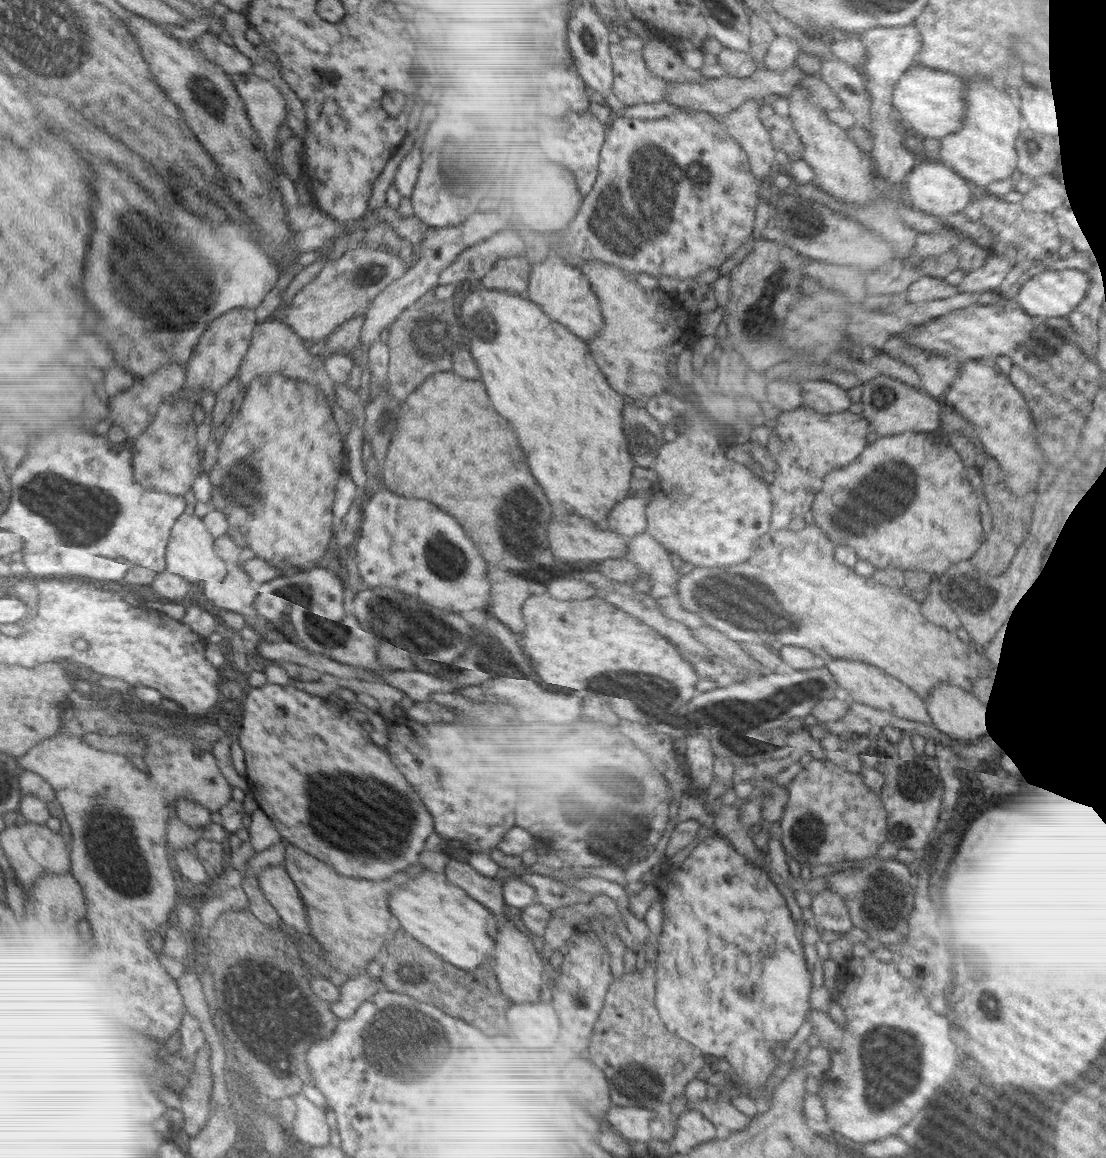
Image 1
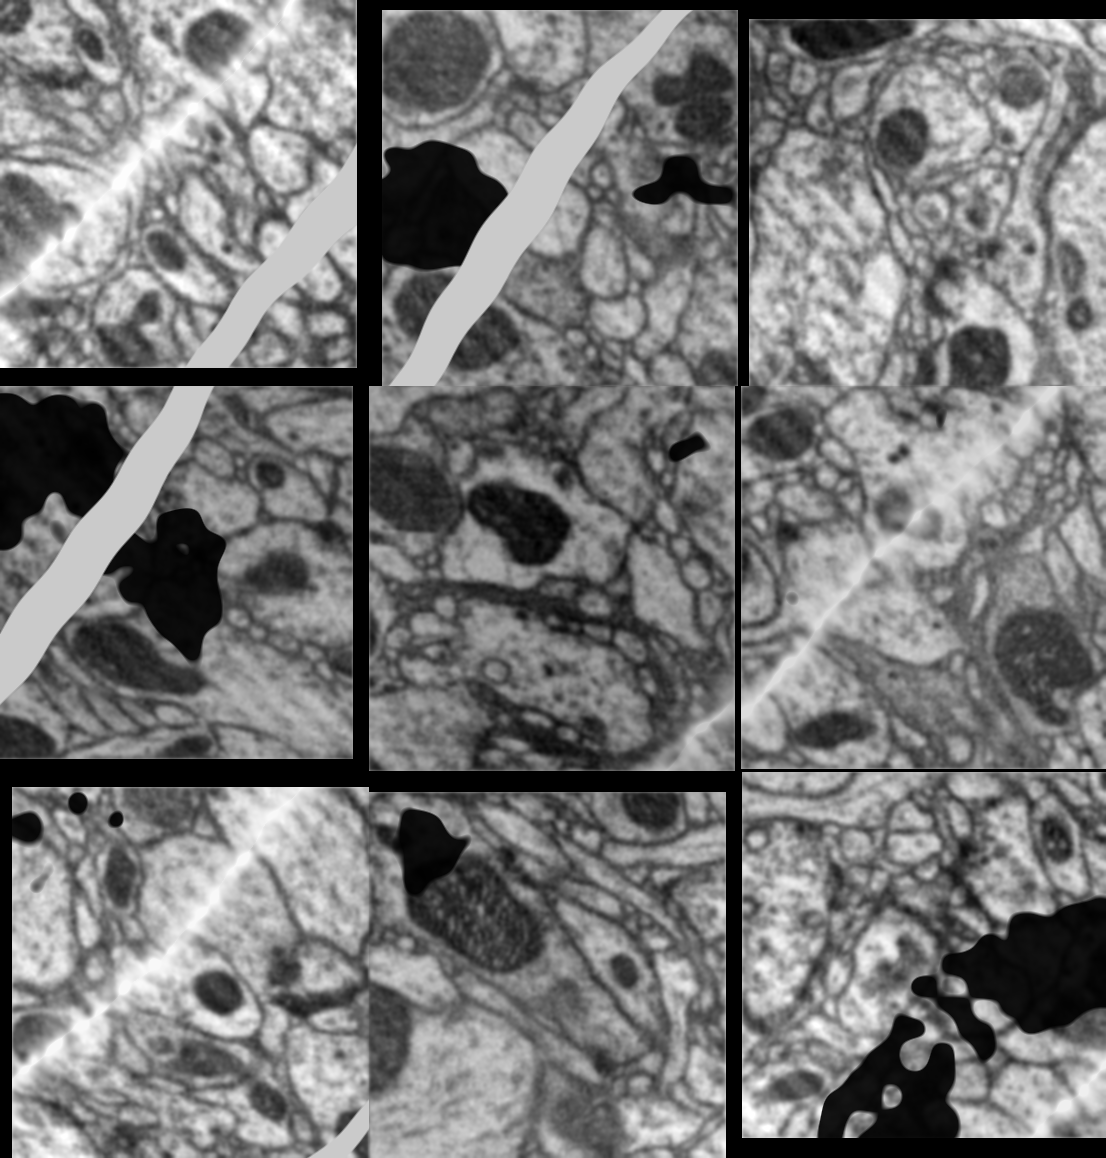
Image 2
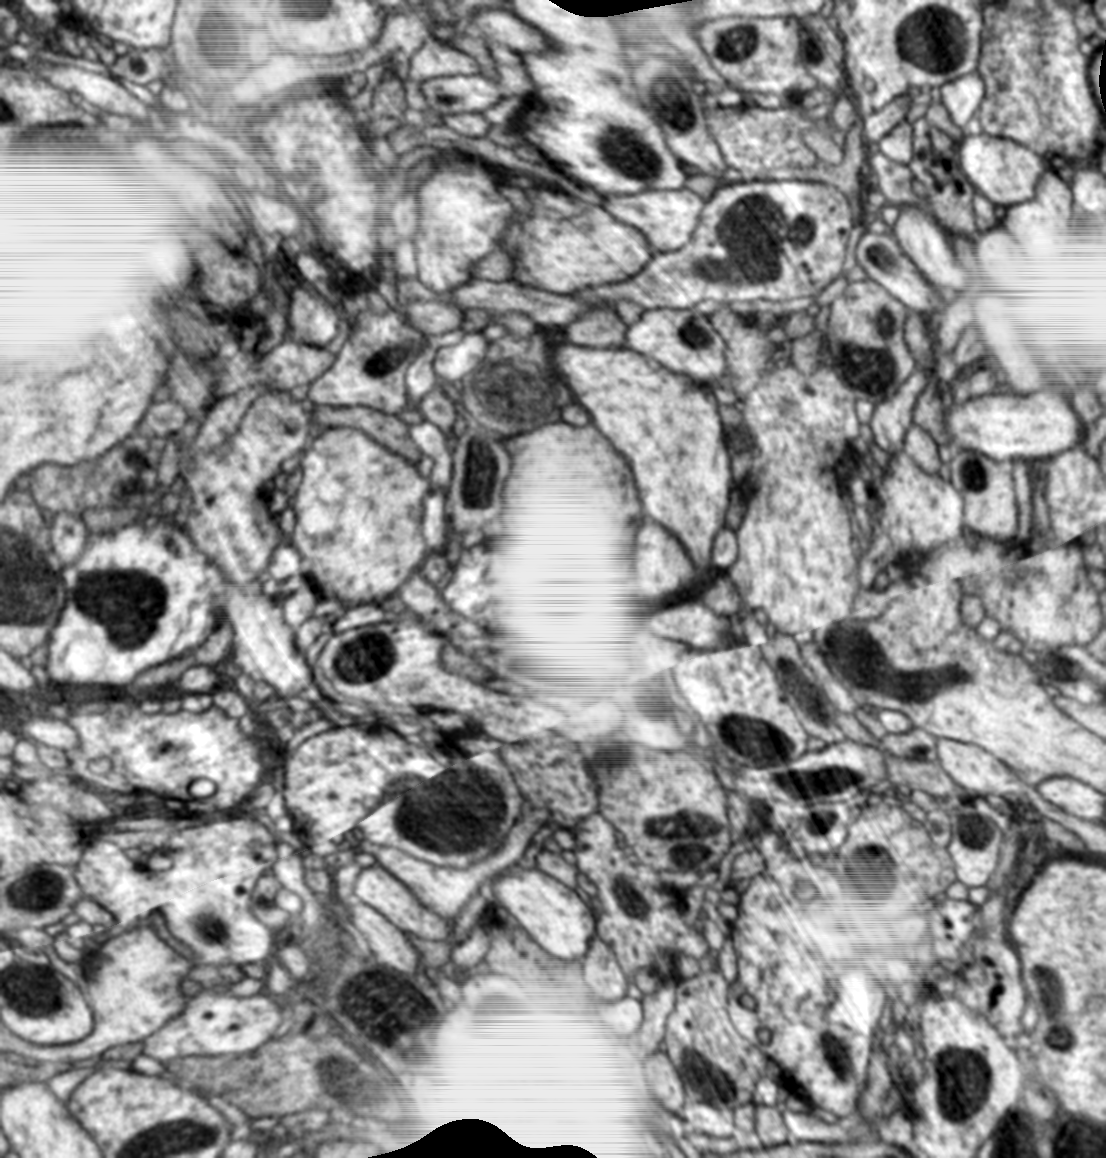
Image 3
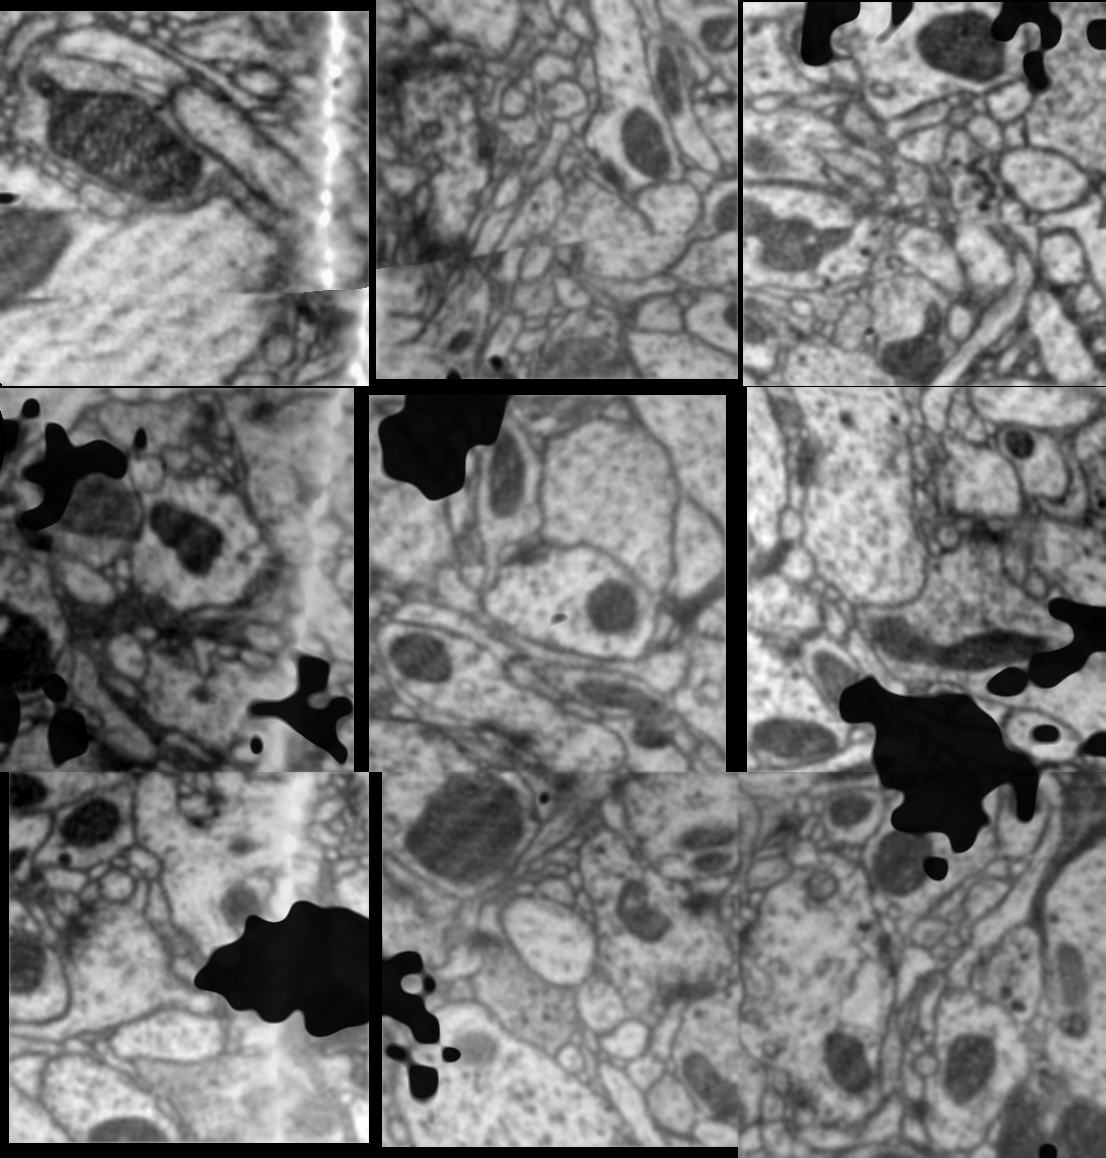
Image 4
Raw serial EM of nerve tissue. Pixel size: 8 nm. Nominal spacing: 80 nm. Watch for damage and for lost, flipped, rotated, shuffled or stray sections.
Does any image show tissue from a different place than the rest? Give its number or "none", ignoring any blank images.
none

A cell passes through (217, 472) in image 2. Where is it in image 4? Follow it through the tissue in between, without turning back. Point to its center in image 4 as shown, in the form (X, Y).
(963, 420)

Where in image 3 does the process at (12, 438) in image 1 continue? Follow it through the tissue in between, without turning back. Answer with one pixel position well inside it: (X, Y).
(68, 536)

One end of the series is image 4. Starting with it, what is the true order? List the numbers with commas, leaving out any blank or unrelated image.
4, 3, 2, 1

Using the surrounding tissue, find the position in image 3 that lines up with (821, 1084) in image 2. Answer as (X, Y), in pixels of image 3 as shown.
(427, 342)

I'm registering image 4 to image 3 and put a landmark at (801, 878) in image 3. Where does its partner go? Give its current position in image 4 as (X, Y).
(823, 876)

